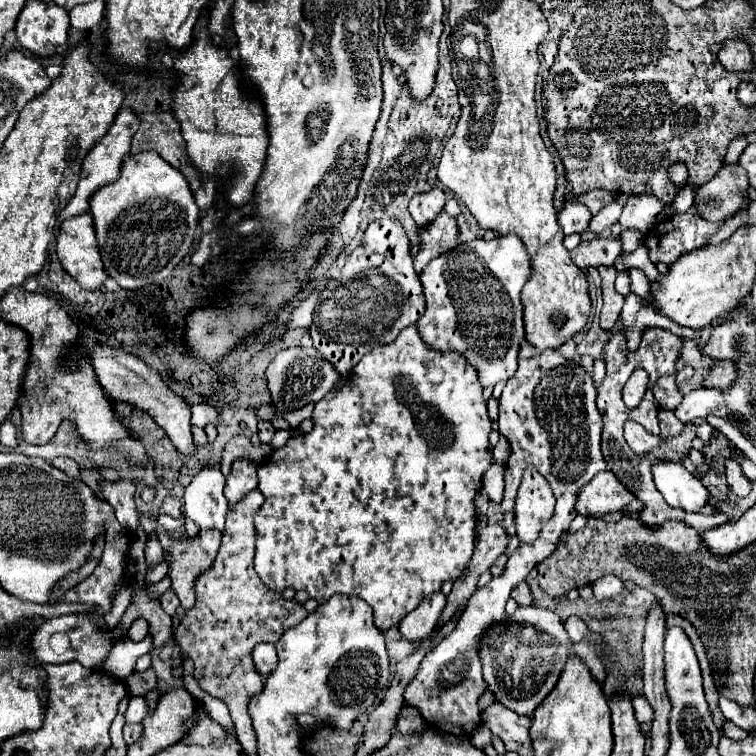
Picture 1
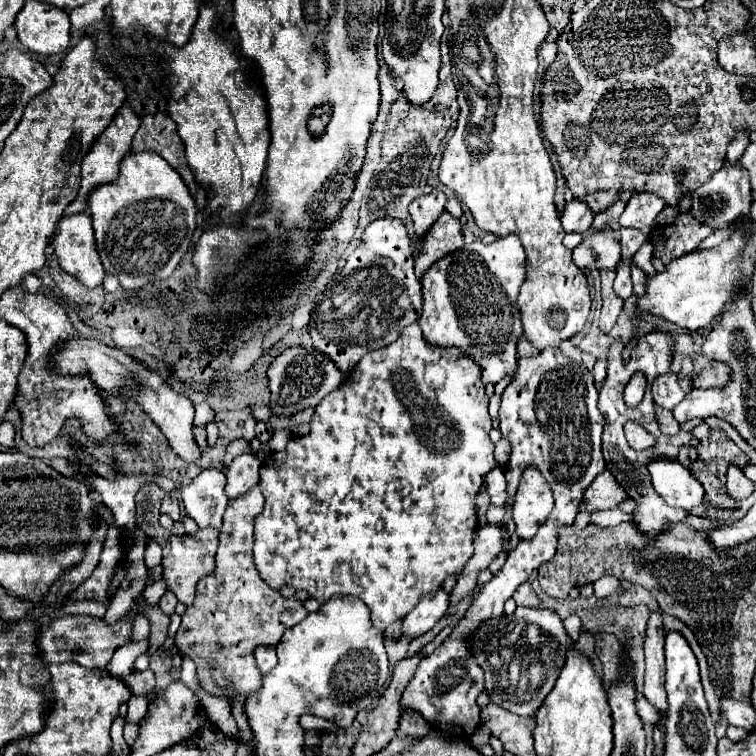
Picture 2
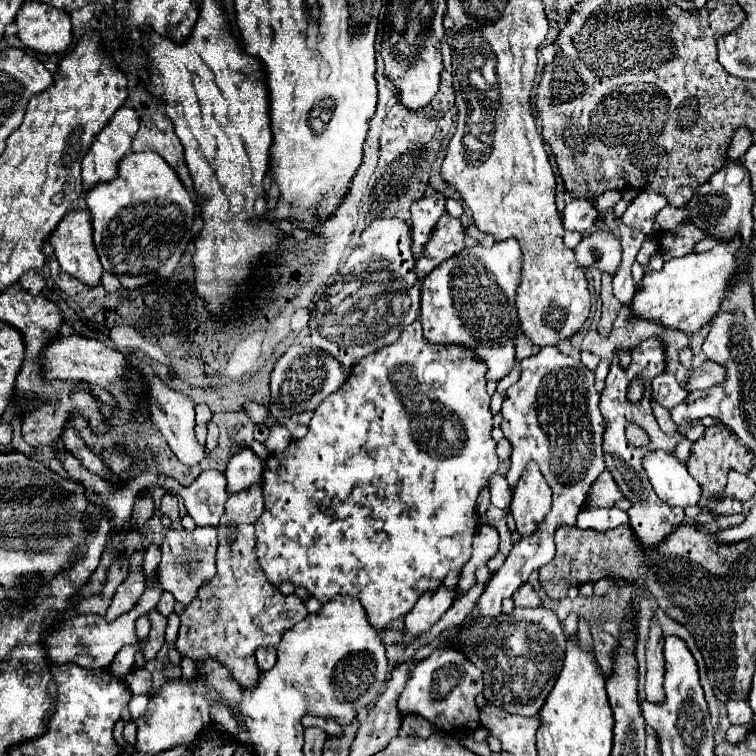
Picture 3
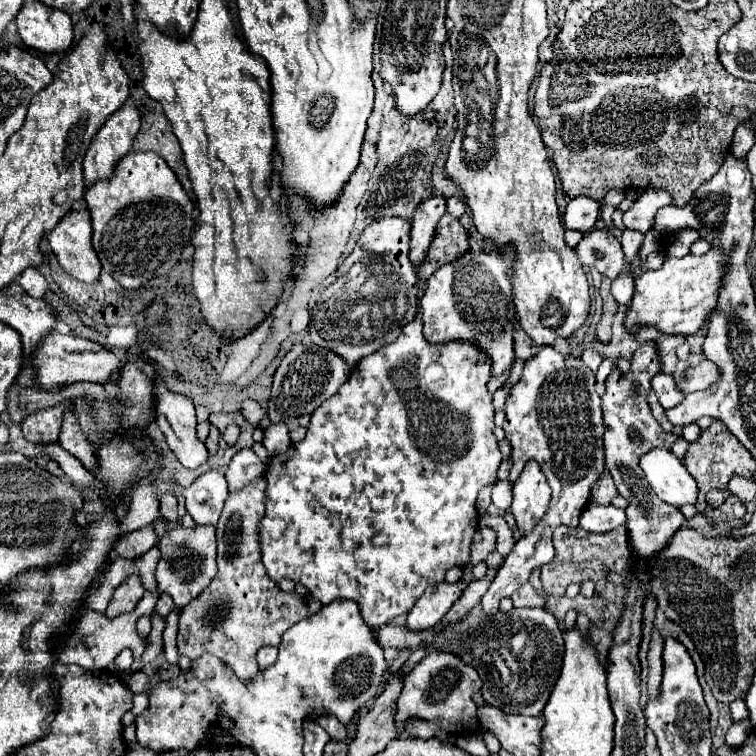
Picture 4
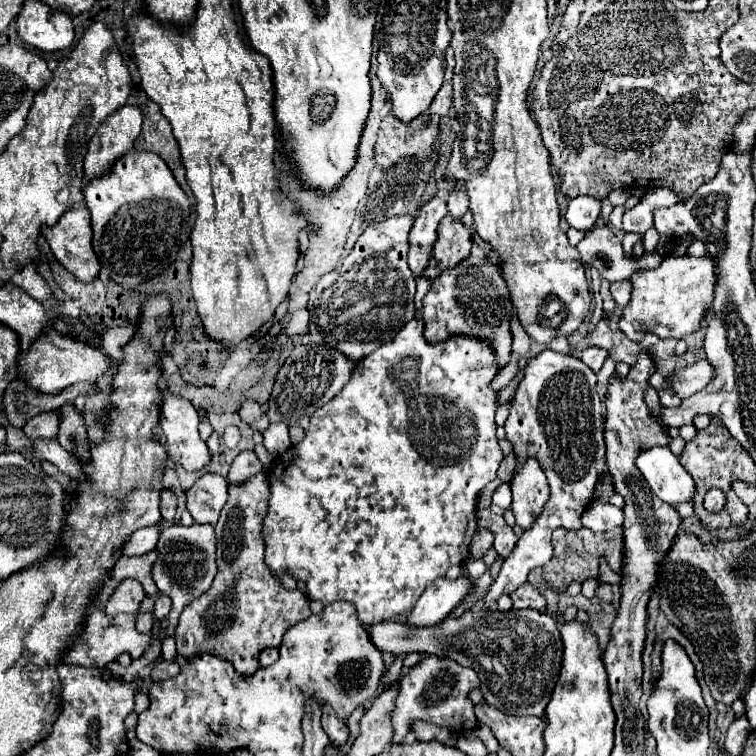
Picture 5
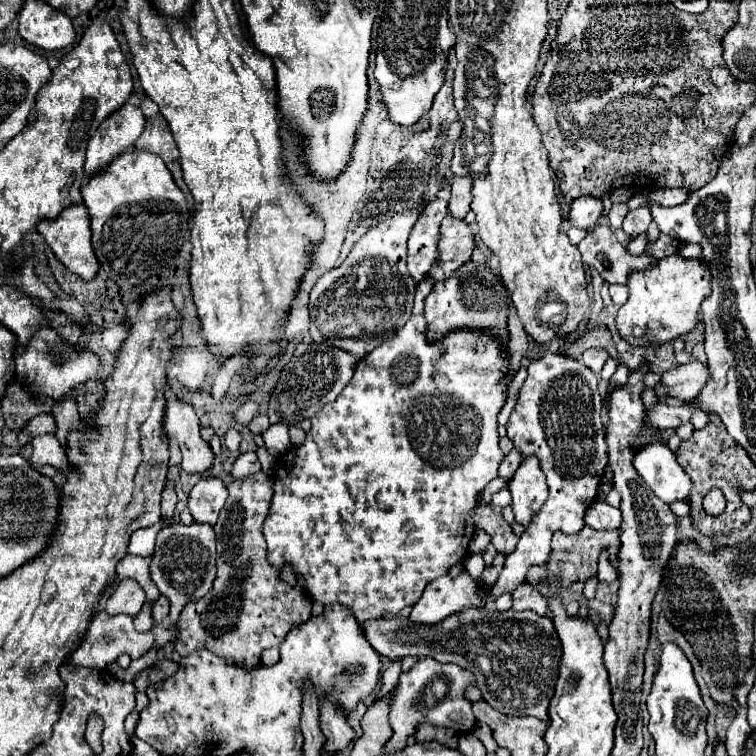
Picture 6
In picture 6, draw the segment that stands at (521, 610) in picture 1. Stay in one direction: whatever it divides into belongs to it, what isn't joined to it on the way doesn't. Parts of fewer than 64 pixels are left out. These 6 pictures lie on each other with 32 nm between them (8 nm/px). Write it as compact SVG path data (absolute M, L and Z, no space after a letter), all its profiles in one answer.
M466 608L454 616L444 618L440 624L412 624L412 620L396 614L366 620L360 624L372 648L390 660L404 656L434 658L440 664L458 664L476 676L476 686L482 698L506 716L534 716L548 722L548 704L552 700L558 662L560 640L550 618L536 616L524 610L490 610Z

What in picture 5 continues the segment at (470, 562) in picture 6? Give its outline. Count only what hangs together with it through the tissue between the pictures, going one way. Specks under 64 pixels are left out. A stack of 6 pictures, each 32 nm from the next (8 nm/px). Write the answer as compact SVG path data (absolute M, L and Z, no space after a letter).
M468 558L466 560L466 572L468 572L468 576L470 578L480 578L482 574L484 574L484 570L486 570L486 564L484 564L484 560L482 558Z

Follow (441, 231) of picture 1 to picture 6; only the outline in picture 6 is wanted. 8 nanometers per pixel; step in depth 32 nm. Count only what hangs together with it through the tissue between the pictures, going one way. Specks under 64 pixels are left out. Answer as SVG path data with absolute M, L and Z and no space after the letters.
M446 216L440 230L442 230L442 240L438 248L440 258L430 270L432 280L446 280L448 276L452 276L452 272L462 268L472 256L476 238L472 228L464 220L458 220L454 216Z

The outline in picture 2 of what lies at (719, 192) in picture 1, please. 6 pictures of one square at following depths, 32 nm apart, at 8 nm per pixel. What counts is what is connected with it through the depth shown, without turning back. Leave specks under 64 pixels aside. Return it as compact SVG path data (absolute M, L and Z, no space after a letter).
M726 162L724 168L720 168L706 184L702 184L692 194L690 212L692 212L692 216L696 216L696 220L700 220L700 224L708 224L714 232L716 230L722 230L722 228L730 228L738 220L742 220L744 236L750 236L750 232L752 232L750 206L752 206L752 192L750 192L748 172L740 164Z

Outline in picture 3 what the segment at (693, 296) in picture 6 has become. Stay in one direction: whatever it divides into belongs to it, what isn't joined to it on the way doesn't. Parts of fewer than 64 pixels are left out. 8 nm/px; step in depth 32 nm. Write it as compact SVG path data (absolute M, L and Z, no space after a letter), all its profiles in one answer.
M740 240L718 244L704 254L688 254L676 260L666 260L658 272L646 272L632 298L632 318L660 324L668 330L680 330L684 334L698 332L718 312L730 278L736 272L734 254L740 248Z

